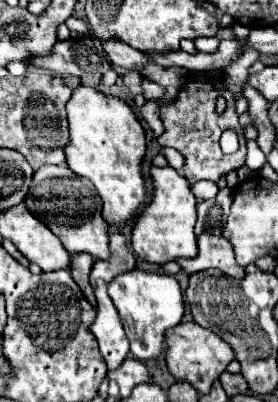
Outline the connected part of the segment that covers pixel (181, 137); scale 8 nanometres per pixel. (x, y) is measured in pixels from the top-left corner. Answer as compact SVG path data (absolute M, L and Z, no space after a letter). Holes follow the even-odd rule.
M213 70L213 72L191 72L185 78L183 86L179 88L175 102L161 106L161 120L163 120L165 130L157 138L157 142L161 146L171 146L183 154L183 158L185 158L183 176L191 184L195 184L199 180L217 182L219 178L227 176L231 170L239 170L247 158L247 140L245 140L243 132L239 132L239 150L235 154L223 154L219 148L221 132L225 128L239 128L237 112L235 112L235 94L233 92L221 92L219 84L213 82L219 74L221 72L217 72L217 70ZM219 96L223 96L227 100L227 112L223 116L215 116L215 112L213 112L215 100Z

